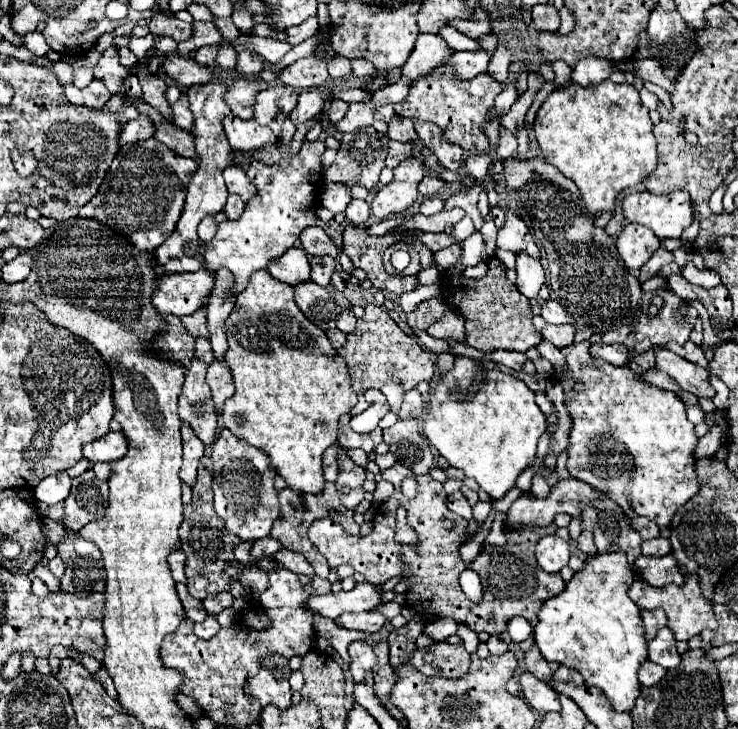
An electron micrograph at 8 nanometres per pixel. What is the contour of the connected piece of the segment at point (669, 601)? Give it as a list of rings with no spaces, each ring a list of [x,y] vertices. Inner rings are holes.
[[[686,574],[686,582],[682,586],[664,586],[664,588],[654,588],[646,582],[634,580],[634,584],[628,590],[628,596],[646,610],[654,610],[654,608],[664,608],[666,616],[668,616],[668,628],[674,632],[676,640],[690,640],[692,636],[700,634],[702,630],[716,630],[718,622],[714,618],[712,612],[712,604],[704,598],[702,590],[700,590],[700,582],[698,576],[690,576]]]

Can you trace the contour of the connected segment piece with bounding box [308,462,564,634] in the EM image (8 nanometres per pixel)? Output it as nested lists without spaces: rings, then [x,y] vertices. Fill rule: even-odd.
[[[394,464],[388,470],[382,470],[382,478],[386,482],[392,482],[396,492],[392,498],[382,502],[376,510],[376,516],[372,520],[372,534],[366,538],[354,538],[342,530],[334,520],[320,518],[314,520],[310,526],[310,540],[312,544],[324,554],[328,564],[332,568],[338,568],[340,564],[350,564],[358,574],[366,576],[370,584],[374,582],[386,582],[390,578],[402,578],[408,580],[408,592],[406,592],[406,608],[414,610],[422,618],[436,618],[436,616],[450,616],[458,624],[470,626],[476,634],[488,632],[488,634],[502,634],[506,632],[506,626],[510,618],[524,616],[532,626],[538,624],[538,610],[542,602],[552,598],[554,594],[560,594],[564,590],[564,580],[560,574],[548,574],[544,572],[534,556],[534,548],[538,540],[546,534],[554,534],[558,526],[524,526],[522,530],[504,530],[506,534],[506,546],[492,548],[488,546],[482,550],[470,564],[466,564],[460,558],[460,546],[466,542],[468,522],[464,518],[456,518],[446,508],[446,492],[444,486],[436,480],[432,480],[430,474],[416,476],[410,468],[402,464]],[[414,476],[418,490],[414,498],[404,498],[400,492],[402,480]],[[404,504],[408,510],[408,524],[416,530],[418,540],[414,544],[400,544],[394,540],[396,534],[396,506]],[[446,518],[456,520],[456,530],[448,532],[442,522]],[[470,568],[474,570],[482,580],[482,602],[472,602],[458,584],[458,574]]]

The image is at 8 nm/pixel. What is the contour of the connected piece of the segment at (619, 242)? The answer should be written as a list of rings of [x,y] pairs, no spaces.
[[[626,224],[616,238],[616,248],[628,268],[642,268],[660,248],[660,240],[652,230],[640,224]]]

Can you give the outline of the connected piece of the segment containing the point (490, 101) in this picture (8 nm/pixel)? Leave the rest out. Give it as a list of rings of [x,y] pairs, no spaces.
[[[440,68],[432,72],[432,76],[428,78],[414,80],[410,84],[408,98],[404,102],[394,104],[394,110],[398,116],[404,116],[404,118],[434,122],[446,134],[446,140],[450,144],[458,144],[470,154],[482,154],[490,146],[488,138],[482,132],[486,124],[486,112],[494,106],[494,98],[500,92],[502,92],[502,86],[488,72],[482,72],[474,76],[472,80],[460,80],[460,78],[454,78],[454,70]]]

